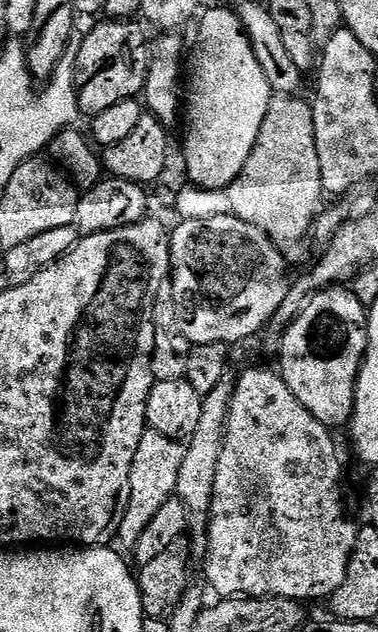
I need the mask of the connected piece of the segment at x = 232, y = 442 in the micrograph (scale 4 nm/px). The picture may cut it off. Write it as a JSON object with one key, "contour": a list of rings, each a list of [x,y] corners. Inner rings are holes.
{"contour":[[[249,369],[242,377],[236,378],[237,386],[231,399],[229,418],[225,424],[225,442],[223,443],[223,455],[219,455],[219,471],[215,471],[215,495],[213,506],[209,512],[209,552],[204,554],[205,577],[209,585],[221,599],[230,597],[286,597],[292,601],[310,603],[332,597],[333,593],[343,583],[347,575],[349,560],[355,547],[355,539],[359,528],[358,522],[353,522],[345,514],[345,489],[341,486],[341,476],[345,469],[341,466],[341,453],[333,442],[330,426],[319,423],[299,399],[287,387],[287,383],[281,378],[280,372],[269,369]]]}

